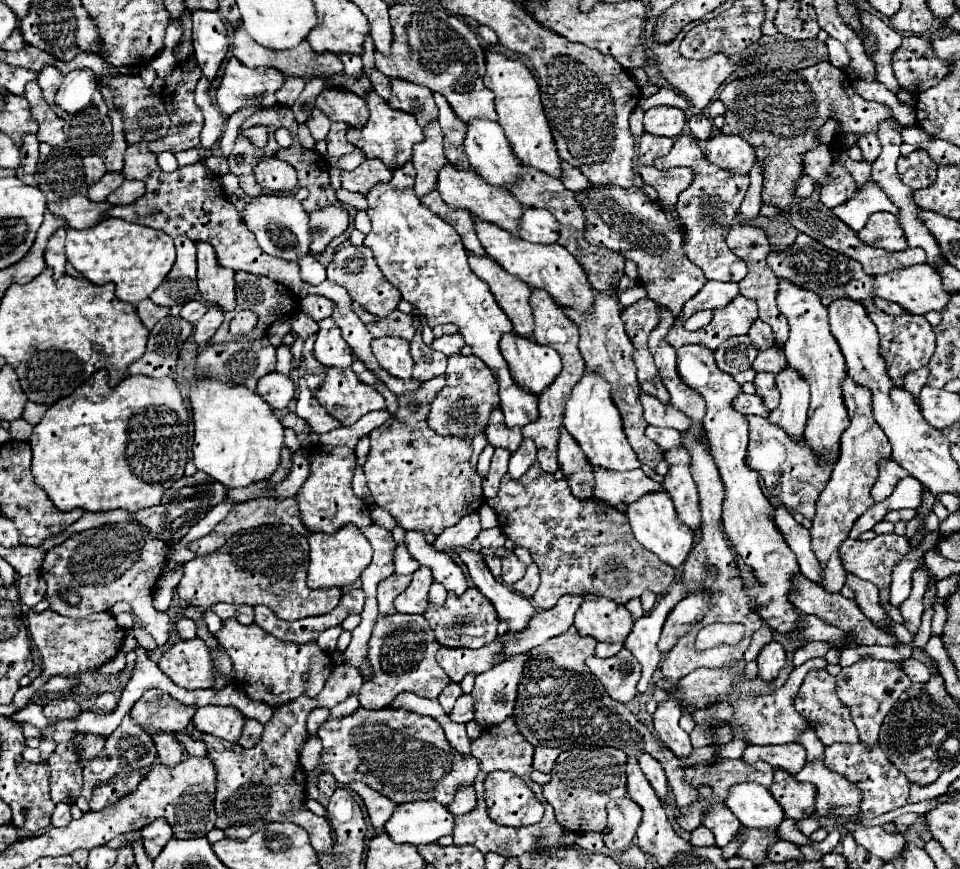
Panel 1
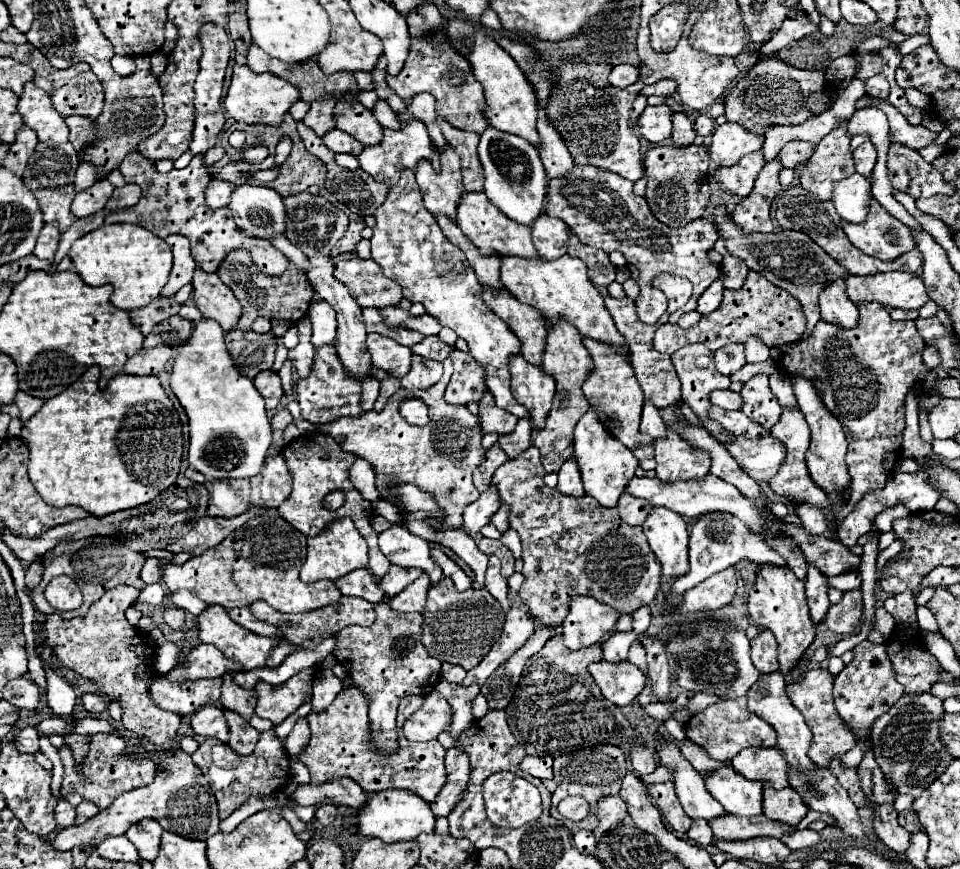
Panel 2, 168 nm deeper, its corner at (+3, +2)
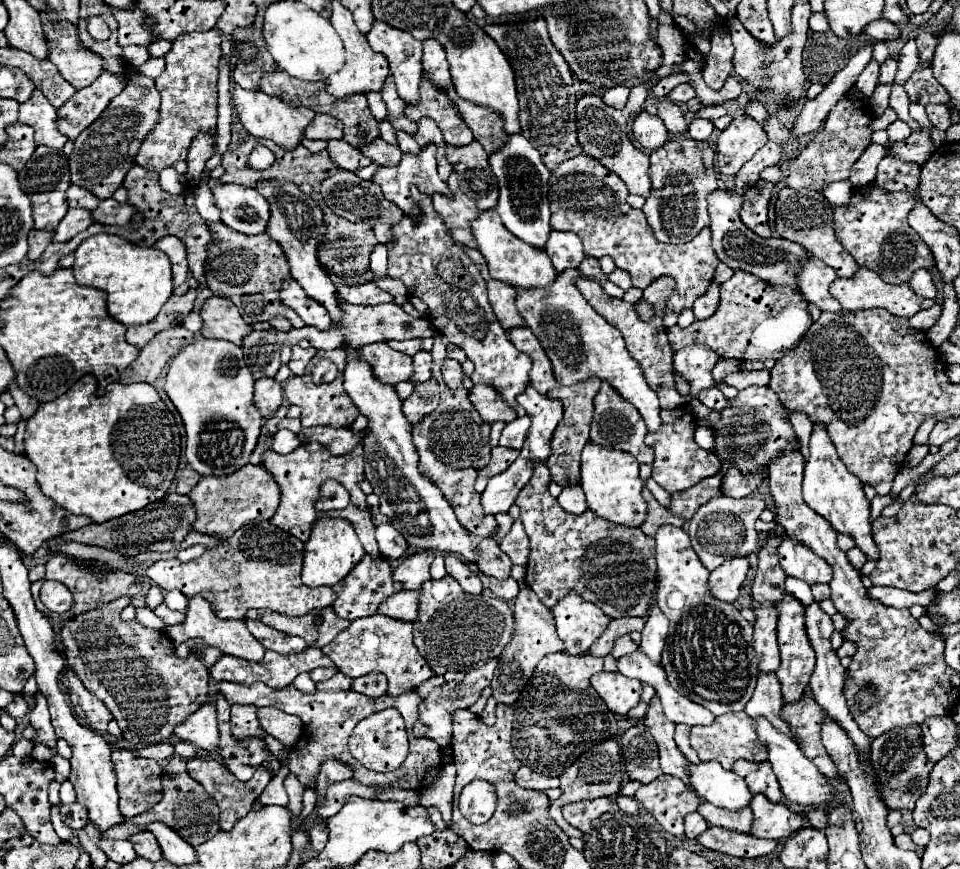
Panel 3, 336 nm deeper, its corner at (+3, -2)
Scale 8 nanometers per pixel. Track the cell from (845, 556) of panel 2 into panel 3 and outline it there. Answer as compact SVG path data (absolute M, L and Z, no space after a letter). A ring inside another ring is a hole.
M784 536L780 548L780 564L786 572L786 576L804 580L806 584L828 584L832 580L832 568L824 560L820 560L816 554L812 554L810 548L804 544L790 540Z

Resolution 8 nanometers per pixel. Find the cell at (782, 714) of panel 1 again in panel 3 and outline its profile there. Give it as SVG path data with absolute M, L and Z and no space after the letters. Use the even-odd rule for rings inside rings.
M728 712L724 716L718 716L712 726L694 726L690 732L690 744L700 760L718 760L726 770L730 770L738 758L744 758L748 762L766 760L766 748L758 742L758 736L752 728L752 718L746 712Z

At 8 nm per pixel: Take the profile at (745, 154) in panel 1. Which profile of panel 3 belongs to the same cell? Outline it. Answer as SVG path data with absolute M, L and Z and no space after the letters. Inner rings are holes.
M738 116L718 138L718 166L724 174L736 174L768 142L764 128L750 116Z

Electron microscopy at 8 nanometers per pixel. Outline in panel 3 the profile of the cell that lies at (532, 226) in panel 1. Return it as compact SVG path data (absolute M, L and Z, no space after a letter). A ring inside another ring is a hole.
M556 230L550 234L550 240L546 244L546 254L550 256L558 272L564 272L568 268L578 268L586 256L582 240L576 234L556 232Z

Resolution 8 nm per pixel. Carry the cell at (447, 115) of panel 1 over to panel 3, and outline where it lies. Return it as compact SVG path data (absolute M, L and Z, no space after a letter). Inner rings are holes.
M472 142L468 146L448 146L446 158L452 168L458 172L460 190L470 196L480 210L492 210L498 200L498 184L496 176L490 170L488 154L484 152L480 142Z

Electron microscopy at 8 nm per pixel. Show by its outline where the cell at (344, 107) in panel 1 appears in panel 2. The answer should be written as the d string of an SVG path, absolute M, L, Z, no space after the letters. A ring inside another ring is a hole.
M336 100L334 120L336 120L336 128L348 132L364 146L378 144L382 138L382 126L372 116L372 112L360 102L348 104L348 100Z

